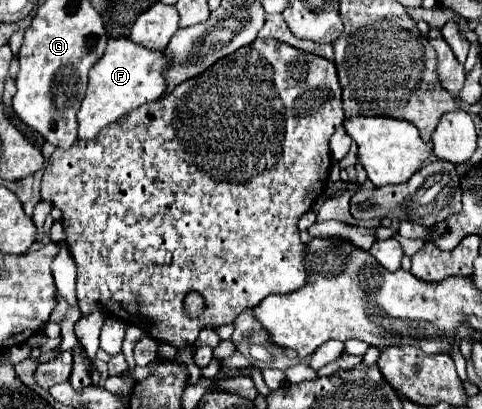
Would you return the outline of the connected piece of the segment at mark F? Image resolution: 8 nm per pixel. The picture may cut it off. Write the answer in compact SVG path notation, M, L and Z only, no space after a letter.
M111 38L103 58L89 72L87 96L79 108L79 138L91 140L101 128L129 114L131 110L159 100L167 90L165 70L171 66L171 58L163 50L151 50L135 44L129 38Z

